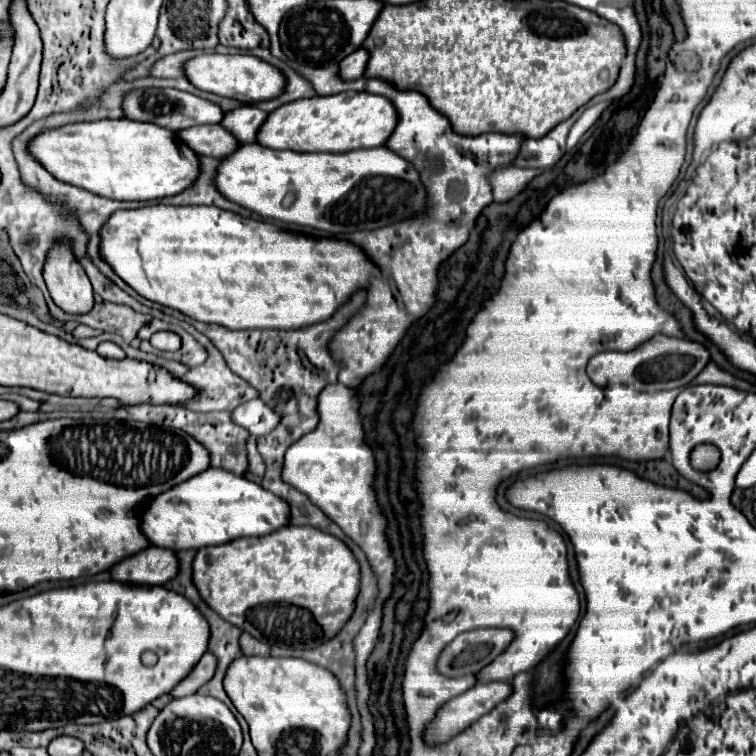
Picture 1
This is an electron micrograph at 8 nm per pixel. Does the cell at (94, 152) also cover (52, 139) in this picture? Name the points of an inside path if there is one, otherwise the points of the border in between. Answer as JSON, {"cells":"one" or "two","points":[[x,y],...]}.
{"cells":"one","points":[[74,154]]}

